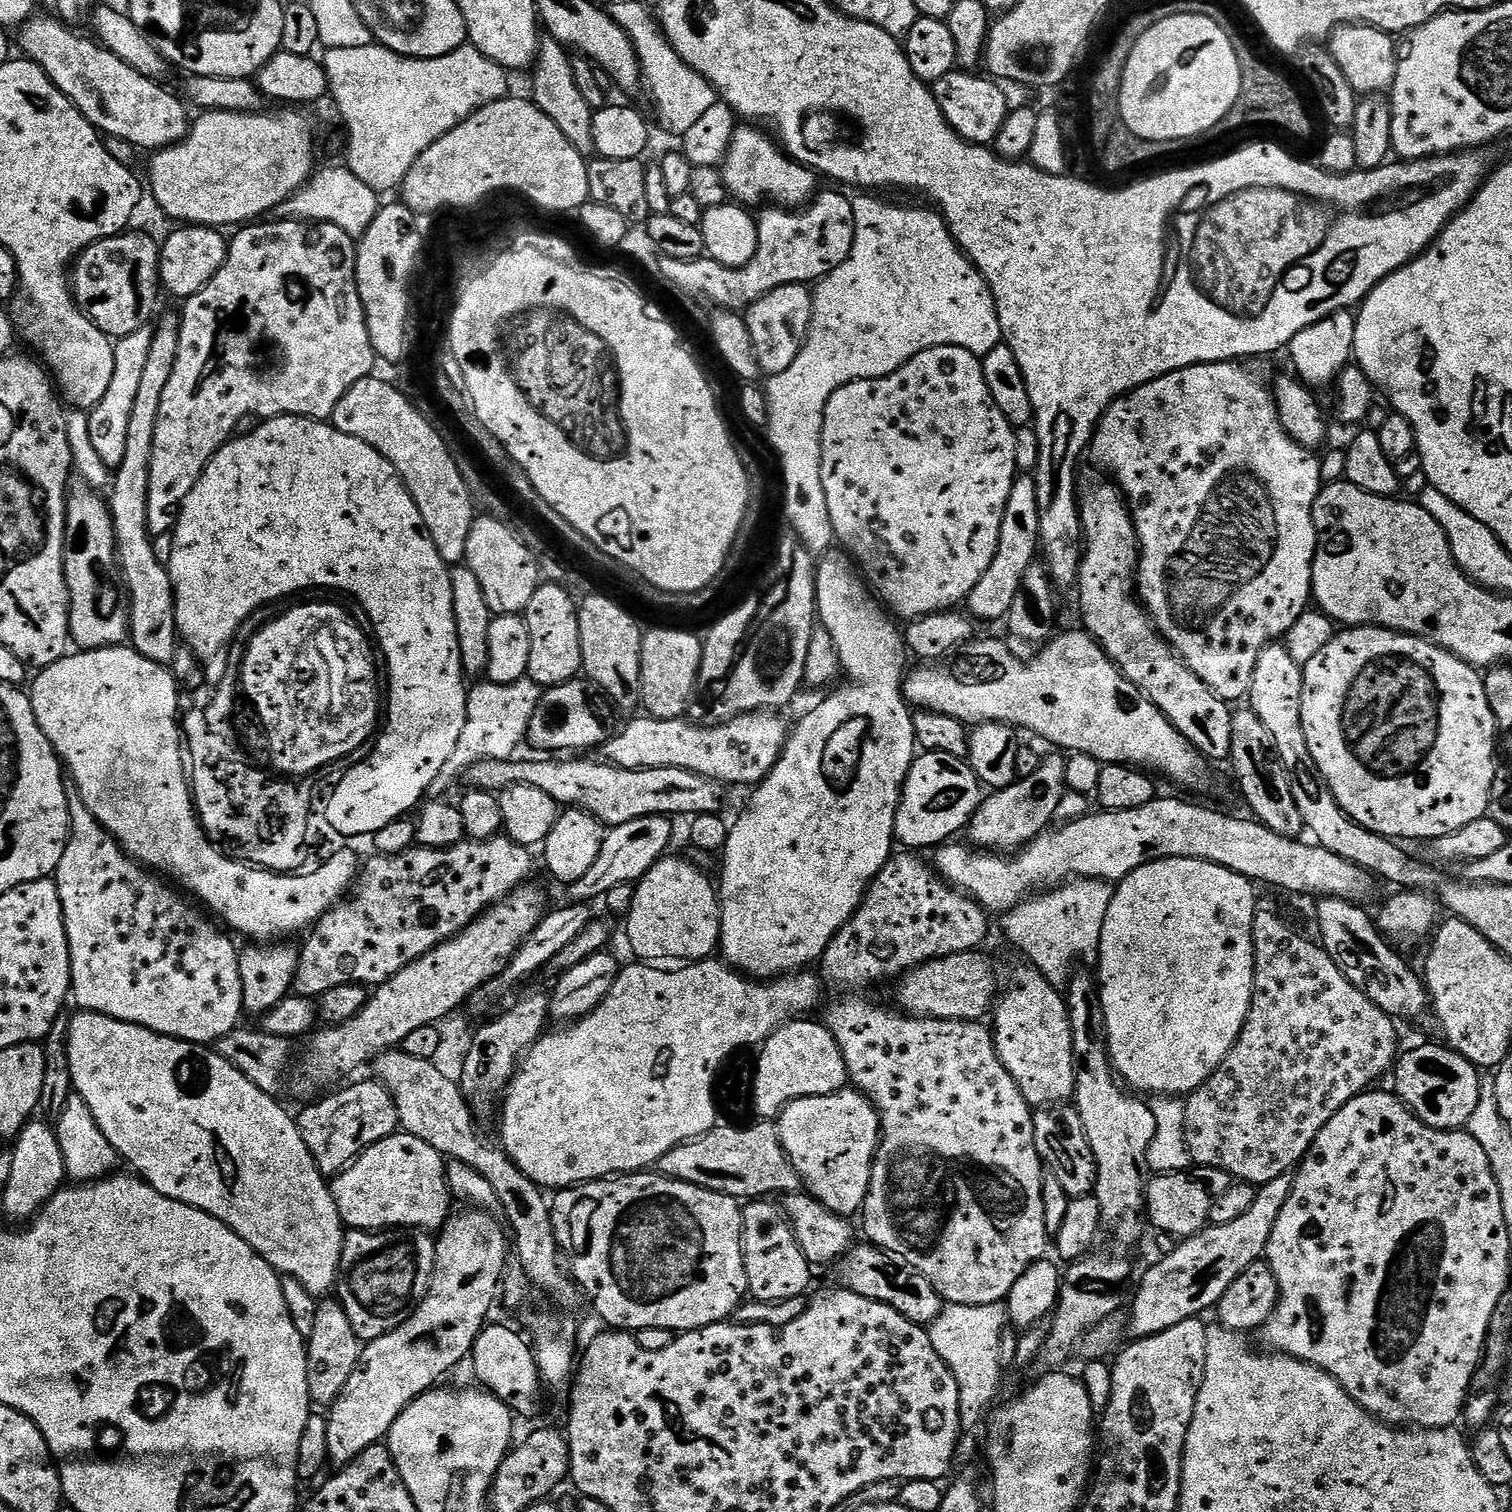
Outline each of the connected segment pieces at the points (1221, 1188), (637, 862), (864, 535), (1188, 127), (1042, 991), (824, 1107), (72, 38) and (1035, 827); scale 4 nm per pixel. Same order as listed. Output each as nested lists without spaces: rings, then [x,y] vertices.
[[[1189,1166],[1182,1172],[1162,1172],[1153,1175],[1148,1180],[1148,1190],[1144,1193],[1144,1202],[1146,1205],[1146,1220],[1149,1225],[1152,1224],[1160,1232],[1165,1232],[1168,1236],[1176,1236],[1175,1238],[1187,1238],[1196,1236],[1204,1228],[1209,1227],[1210,1221],[1213,1219],[1212,1207],[1216,1204],[1219,1196],[1224,1196],[1228,1192],[1228,1187],[1234,1184],[1233,1177],[1227,1172],[1218,1170],[1217,1168],[1202,1168],[1199,1166]]]
[[[647,816],[634,818],[634,822],[626,822],[611,829],[604,837],[602,850],[598,850],[598,859],[594,861],[594,866],[586,870],[586,878],[578,878],[578,882],[570,885],[573,896],[571,899],[576,902],[592,902],[595,896],[596,899],[602,898],[607,892],[614,890],[614,886],[639,882],[669,851],[672,824],[673,821],[667,816]]]
[[[938,346],[922,350],[922,354],[910,358],[910,362],[906,362],[894,374],[877,380],[856,380],[853,384],[842,386],[832,395],[830,402],[826,402],[820,441],[822,490],[826,490],[826,510],[830,510],[835,539],[839,547],[858,565],[863,579],[870,585],[871,591],[883,601],[887,611],[893,617],[901,616],[904,622],[911,622],[922,616],[932,616],[935,612],[946,612],[963,605],[970,590],[978,586],[978,578],[982,578],[990,562],[994,562],[1002,530],[1002,514],[1006,510],[1012,484],[1018,475],[1014,426],[1004,417],[1002,410],[998,410],[994,398],[990,398],[990,386],[986,386],[981,357],[958,346]]]
[[[1182,14],[1159,20],[1134,46],[1126,62],[1120,91],[1120,113],[1133,136],[1140,140],[1192,140],[1195,136],[1211,133],[1212,128],[1238,102],[1242,90],[1242,70],[1238,54],[1234,54],[1232,40],[1208,16]]]
[[[1023,967],[1013,974],[1012,989],[999,997],[994,1008],[996,1017],[990,1020],[990,1027],[1002,1066],[1018,1082],[1022,1098],[1039,1110],[1059,1106],[1076,1095],[1074,1038],[1067,999],[1037,968]]]
[[[849,1086],[829,1096],[807,1096],[790,1102],[775,1121],[776,1132],[784,1147],[784,1153],[792,1163],[792,1169],[800,1175],[807,1195],[824,1204],[839,1216],[852,1218],[864,1207],[864,1199],[870,1190],[872,1163],[876,1147],[880,1145],[880,1115],[866,1096]]]
[[[33,15],[31,20],[24,21],[19,25],[20,48],[25,57],[33,64],[39,64],[40,69],[54,82],[54,86],[72,103],[81,114],[84,115],[96,128],[96,131],[105,137],[124,139],[135,145],[137,149],[159,150],[167,148],[169,144],[179,144],[188,134],[190,127],[189,109],[185,101],[179,95],[167,92],[163,83],[157,82],[151,76],[138,74],[118,54],[114,54],[109,48],[101,46],[95,39],[87,40],[84,36],[76,33],[75,27],[69,26],[59,19],[51,20],[48,16]]]
[[[1045,755],[1041,759],[1034,774],[1017,779],[1010,787],[993,791],[981,799],[980,809],[972,816],[970,825],[973,840],[971,843],[977,849],[995,850],[1000,854],[1015,853],[1053,823],[1058,802],[1062,802],[1066,791],[1064,782],[1066,760],[1063,755],[1052,755],[1056,756]]]

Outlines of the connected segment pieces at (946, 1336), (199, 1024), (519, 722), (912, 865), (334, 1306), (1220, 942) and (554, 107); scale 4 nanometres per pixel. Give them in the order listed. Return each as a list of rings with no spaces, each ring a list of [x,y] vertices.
[[[999,1303],[986,1306],[948,1304],[928,1328],[928,1337],[934,1350],[938,1350],[942,1362],[950,1366],[958,1382],[961,1429],[976,1428],[980,1423],[981,1427],[985,1423],[986,1413],[993,1407],[992,1399],[996,1396],[1002,1371],[1000,1339],[1005,1327],[1006,1308],[1003,1303]]]
[[[78,798],[68,801],[68,819],[66,850],[54,879],[70,946],[70,996],[74,1004],[76,1000],[75,1007],[137,1024],[151,1032],[173,1036],[175,1040],[189,1040],[191,1044],[208,1046],[230,1034],[241,1023],[244,1012],[240,952],[232,945],[233,937],[223,936],[199,907],[191,908],[175,887],[137,864]]]
[[[528,677],[512,684],[489,680],[475,684],[468,692],[466,725],[462,728],[454,753],[446,760],[446,766],[442,766],[434,782],[427,787],[425,797],[428,800],[440,800],[449,795],[454,782],[480,761],[511,759],[517,753],[515,750],[520,742],[522,744],[527,737],[530,718],[542,695],[540,685]]]
[[[904,854],[908,856],[893,855],[891,860],[886,862],[886,866],[872,880],[872,885],[868,887],[864,893],[864,898],[856,908],[855,914],[852,915],[842,927],[839,934],[832,939],[830,946],[824,951],[822,957],[822,965],[824,964],[824,972],[822,976],[825,981],[833,980],[836,984],[845,984],[848,988],[864,988],[867,984],[876,984],[879,980],[884,980],[887,976],[893,978],[899,977],[901,974],[918,967],[920,964],[926,963],[928,960],[937,960],[939,956],[949,956],[955,952],[970,952],[981,947],[980,943],[988,936],[988,919],[989,913],[982,907],[977,900],[973,900],[970,896],[965,896],[959,888],[952,887],[931,863],[928,864],[924,860],[919,860],[919,855]]]
[[[332,1298],[323,1299],[319,1303],[319,1310],[314,1318],[314,1327],[307,1339],[307,1388],[313,1403],[320,1406],[330,1406],[341,1393],[342,1387],[353,1373],[354,1366],[360,1357],[362,1342],[354,1334],[349,1316],[345,1310]]]
[[[1162,858],[1162,859],[1161,859],[1161,860],[1155,860],[1155,861],[1154,861],[1154,862],[1150,862],[1150,863],[1149,863],[1149,864],[1147,864],[1147,865],[1146,865],[1146,866],[1138,866],[1138,870],[1134,870],[1134,871],[1133,871],[1133,872],[1131,872],[1131,873],[1130,873],[1130,874],[1129,874],[1129,875],[1128,875],[1128,877],[1127,877],[1127,878],[1125,878],[1125,879],[1124,879],[1124,880],[1121,880],[1121,881],[1119,881],[1119,883],[1117,883],[1117,884],[1116,884],[1116,885],[1115,885],[1115,888],[1114,888],[1114,891],[1113,891],[1113,894],[1112,894],[1112,901],[1111,901],[1111,902],[1110,902],[1110,910],[1106,910],[1106,922],[1102,922],[1102,938],[1101,938],[1101,939],[1100,939],[1100,950],[1099,950],[1099,953],[1098,953],[1098,961],[1099,961],[1099,960],[1100,960],[1100,976],[1099,976],[1099,972],[1098,972],[1098,987],[1099,987],[1099,989],[1100,989],[1100,1005],[1101,1005],[1101,1006],[1102,1006],[1102,1014],[1103,1014],[1103,1015],[1104,1015],[1104,1017],[1105,1017],[1105,1018],[1106,1018],[1106,1034],[1107,1034],[1107,1035],[1108,1035],[1108,1056],[1109,1056],[1109,1057],[1110,1057],[1110,1058],[1111,1058],[1111,1060],[1112,1060],[1112,1066],[1113,1066],[1113,1068],[1115,1068],[1115,1070],[1116,1070],[1116,1075],[1117,1075],[1117,1076],[1119,1076],[1119,1077],[1120,1077],[1120,1079],[1121,1079],[1121,1081],[1123,1081],[1123,1083],[1124,1083],[1124,1084],[1125,1084],[1125,1085],[1127,1085],[1127,1087],[1128,1087],[1128,1088],[1129,1088],[1129,1089],[1132,1089],[1132,1090],[1135,1090],[1135,1091],[1136,1091],[1136,1092],[1137,1092],[1137,1093],[1140,1093],[1140,1092],[1156,1092],[1156,1093],[1152,1093],[1152,1094],[1159,1094],[1159,1095],[1160,1095],[1160,1096],[1161,1096],[1161,1097],[1164,1097],[1164,1098],[1184,1098],[1184,1097],[1187,1097],[1187,1095],[1188,1095],[1188,1093],[1190,1093],[1190,1092],[1193,1092],[1193,1091],[1194,1091],[1194,1090],[1198,1090],[1198,1086],[1202,1086],[1202,1085],[1203,1085],[1203,1084],[1205,1084],[1205,1082],[1207,1082],[1207,1080],[1208,1080],[1208,1079],[1209,1079],[1209,1078],[1210,1078],[1210,1074],[1214,1074],[1214,1070],[1215,1070],[1215,1069],[1216,1069],[1216,1067],[1217,1067],[1217,1066],[1219,1066],[1219,1065],[1220,1065],[1220,1064],[1221,1064],[1221,1063],[1222,1063],[1222,1061],[1224,1061],[1224,1059],[1225,1059],[1225,1058],[1226,1058],[1226,1054],[1230,1054],[1230,1050],[1231,1050],[1231,1049],[1232,1049],[1232,1047],[1233,1047],[1233,1046],[1234,1046],[1234,1042],[1235,1042],[1235,1041],[1236,1041],[1236,1039],[1237,1039],[1237,1038],[1238,1038],[1238,1034],[1239,1034],[1239,1033],[1240,1033],[1240,1031],[1241,1031],[1241,1030],[1242,1030],[1242,1026],[1243,1026],[1243,1025],[1244,1025],[1244,1023],[1245,1023],[1245,1022],[1246,1022],[1246,1018],[1247,1018],[1247,1017],[1248,1017],[1248,1011],[1249,1011],[1249,1010],[1250,1010],[1250,1006],[1251,1006],[1251,1005],[1252,1005],[1252,987],[1253,987],[1253,986],[1254,986],[1254,954],[1255,954],[1255,953],[1256,953],[1256,951],[1255,951],[1255,950],[1254,950],[1254,946],[1253,946],[1253,945],[1252,945],[1252,923],[1253,923],[1253,922],[1254,922],[1254,918],[1255,918],[1255,917],[1256,917],[1256,914],[1257,914],[1257,911],[1258,911],[1258,905],[1256,905],[1256,888],[1257,888],[1257,885],[1256,885],[1256,884],[1255,884],[1255,883],[1253,883],[1253,881],[1251,881],[1251,880],[1248,880],[1248,879],[1247,879],[1247,878],[1246,878],[1246,877],[1245,877],[1245,876],[1243,876],[1243,875],[1242,875],[1242,874],[1238,874],[1238,873],[1237,873],[1237,872],[1235,872],[1235,871],[1234,871],[1234,870],[1226,870],[1226,869],[1225,869],[1225,868],[1223,868],[1223,867],[1222,867],[1222,866],[1218,866],[1218,865],[1217,865],[1217,864],[1215,864],[1215,863],[1214,863],[1214,862],[1206,862],[1206,861],[1205,861],[1205,860],[1195,860],[1195,859],[1194,859],[1194,858]]]
[[[541,35],[539,47],[536,49],[534,67],[531,69],[532,93],[530,99],[538,105],[542,114],[566,134],[566,142],[570,142],[580,152],[588,154],[592,147],[592,114],[594,109],[588,105],[586,98],[582,98],[582,90],[578,90],[578,82],[574,82],[572,69],[573,57],[569,49],[560,44],[554,37]]]

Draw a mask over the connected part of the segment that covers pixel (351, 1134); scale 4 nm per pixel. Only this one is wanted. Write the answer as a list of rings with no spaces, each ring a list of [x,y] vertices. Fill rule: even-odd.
[[[375,1078],[352,1084],[333,1096],[327,1096],[309,1103],[312,1105],[302,1109],[300,1116],[298,1112],[298,1123],[318,1170],[325,1178],[334,1178],[349,1168],[365,1150],[374,1146],[374,1142],[382,1142],[382,1138],[393,1136],[400,1128],[400,1119],[394,1098]]]

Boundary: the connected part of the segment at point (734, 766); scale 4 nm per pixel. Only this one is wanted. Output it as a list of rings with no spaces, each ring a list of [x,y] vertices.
[[[772,710],[742,713],[738,717],[719,723],[699,722],[691,724],[688,718],[679,720],[659,720],[647,714],[637,715],[628,725],[621,727],[611,740],[602,745],[602,756],[607,763],[617,764],[626,770],[662,770],[662,766],[674,766],[678,770],[694,770],[719,784],[749,784],[755,786],[774,770],[784,752],[790,735],[790,724]]]

